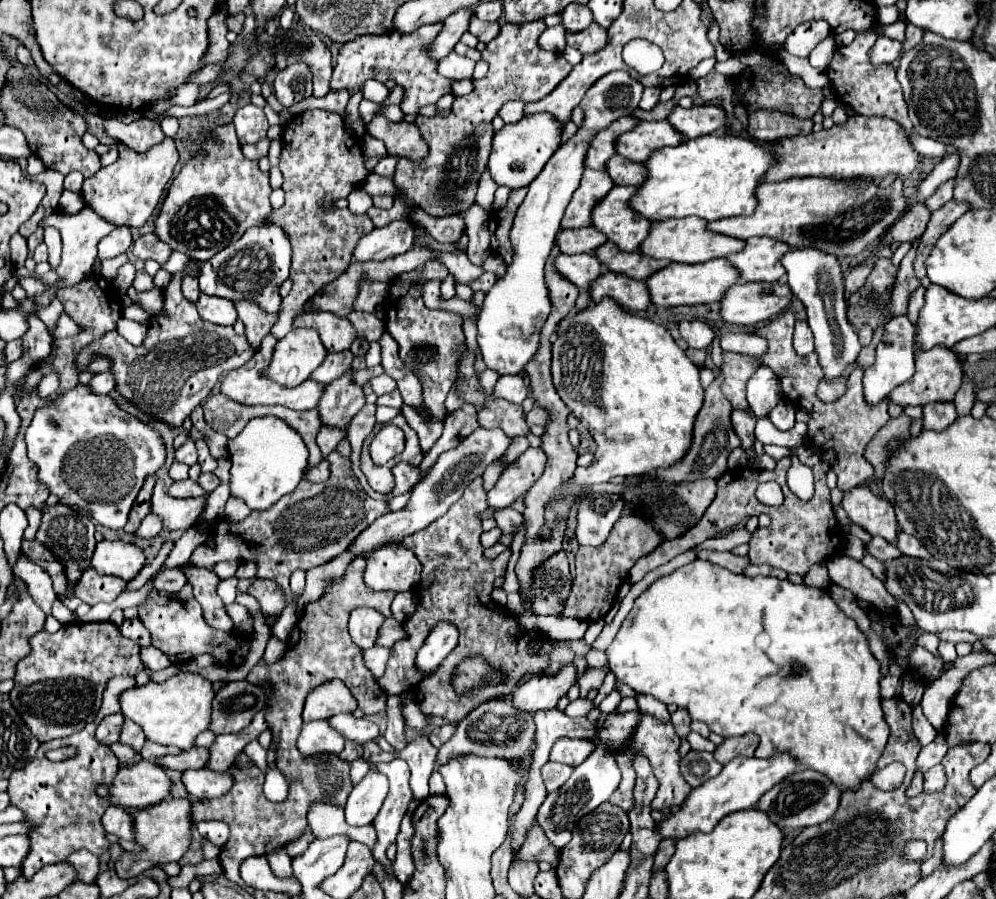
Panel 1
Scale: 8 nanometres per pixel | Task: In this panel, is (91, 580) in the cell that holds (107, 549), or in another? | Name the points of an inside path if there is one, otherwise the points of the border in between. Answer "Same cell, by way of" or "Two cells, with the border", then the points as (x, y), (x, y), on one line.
Two cells, with the border (91, 567), (95, 568), (98, 571), (98, 574), (122, 578), (122, 580), (126, 581), (127, 583)

